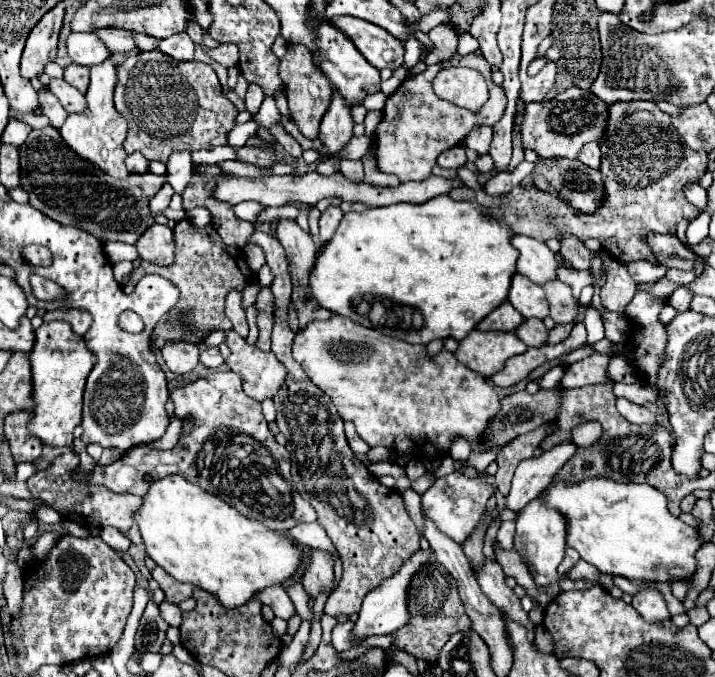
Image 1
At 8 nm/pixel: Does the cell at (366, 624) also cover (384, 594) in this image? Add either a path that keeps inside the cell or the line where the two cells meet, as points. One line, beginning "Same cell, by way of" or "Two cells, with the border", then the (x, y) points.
Same cell, by way of (378, 609)

